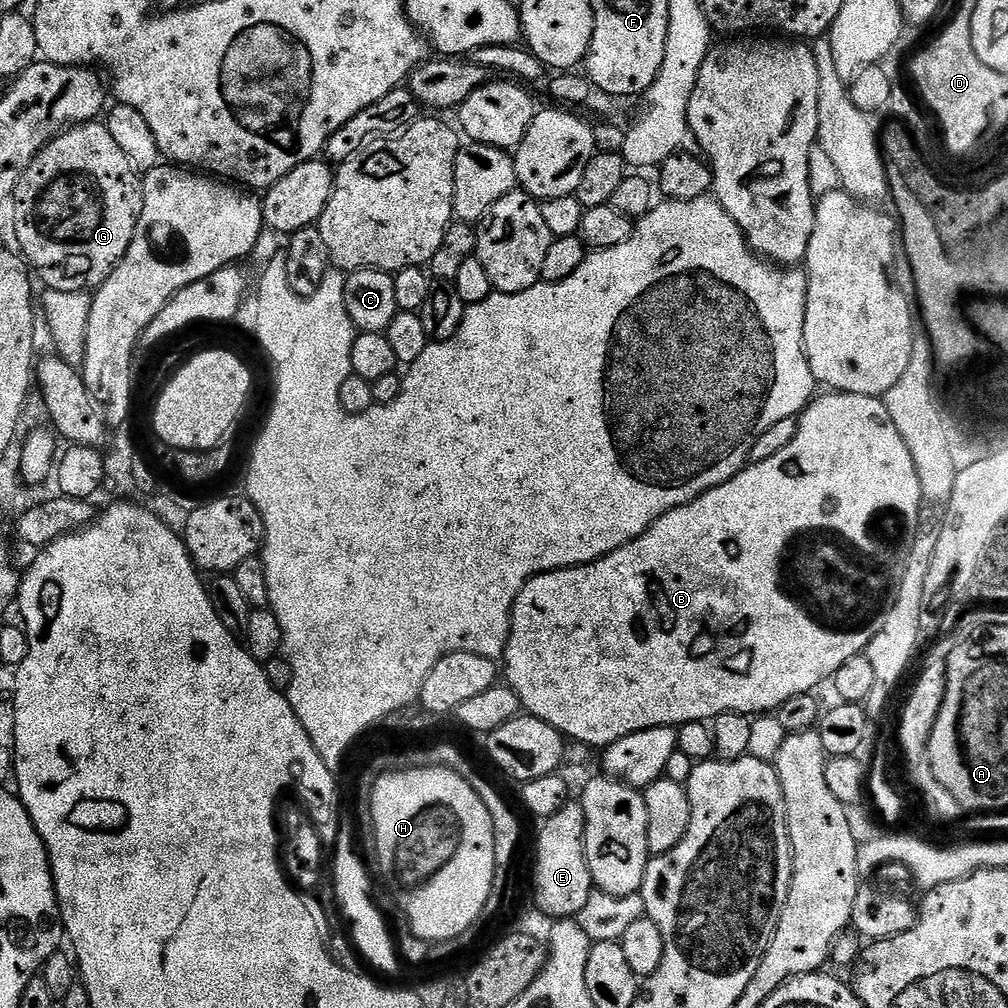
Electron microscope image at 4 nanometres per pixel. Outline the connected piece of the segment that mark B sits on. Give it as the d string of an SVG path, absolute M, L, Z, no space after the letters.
M838 391L824 395L828 396L817 395L812 403L800 413L794 438L785 448L778 450L778 454L774 454L765 460L749 463L741 468L735 476L731 476L729 480L722 482L716 488L710 489L709 492L703 492L698 498L691 500L689 504L683 504L681 508L670 510L665 516L658 518L658 522L650 525L637 540L631 540L626 546L606 554L600 560L595 560L589 564L580 564L577 568L560 568L557 572L543 572L540 576L535 576L530 582L526 582L526 586L522 586L522 590L512 607L512 625L508 631L508 641L504 647L502 657L502 676L503 679L504 676L508 679L505 680L507 687L514 690L514 694L520 700L521 709L527 715L537 716L542 722L554 726L554 730L558 730L561 736L569 741L577 740L580 744L589 744L592 748L603 750L609 744L618 742L618 738L626 738L630 734L650 730L651 728L671 728L689 724L690 722L710 722L718 714L726 714L727 712L737 712L749 718L759 717L761 714L775 713L777 708L782 707L786 702L790 702L790 698L815 693L817 691L815 688L823 680L824 683L831 681L833 674L838 670L838 666L842 666L842 662L861 655L856 648L856 640L860 640L866 646L878 634L880 624L876 622L873 624L860 624L857 628L852 624L832 624L832 615L835 612L856 612L859 608L872 608L875 604L885 603L884 605L887 605L895 597L898 591L898 570L903 569L904 562L908 558L908 544L906 541L915 533L917 526L920 524L920 514L925 498L922 494L922 486L918 482L918 470L914 470L914 458L910 458L910 450L906 450L906 442L902 442L902 434L898 434L898 430L892 424L892 419L886 410L883 399L879 396L863 396L862 394Z

